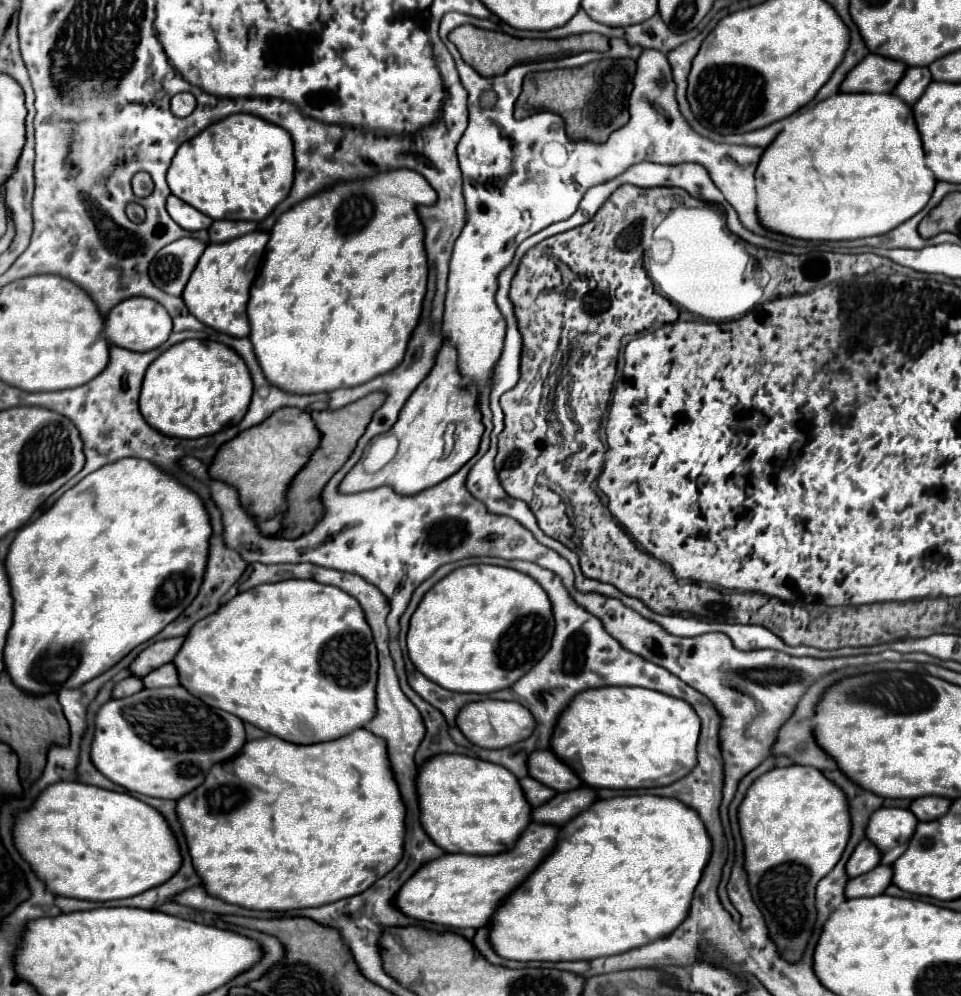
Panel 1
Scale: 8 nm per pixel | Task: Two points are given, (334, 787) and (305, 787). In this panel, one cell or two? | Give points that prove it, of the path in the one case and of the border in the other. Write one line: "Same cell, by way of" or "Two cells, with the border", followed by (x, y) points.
Same cell, by way of (320, 784)

